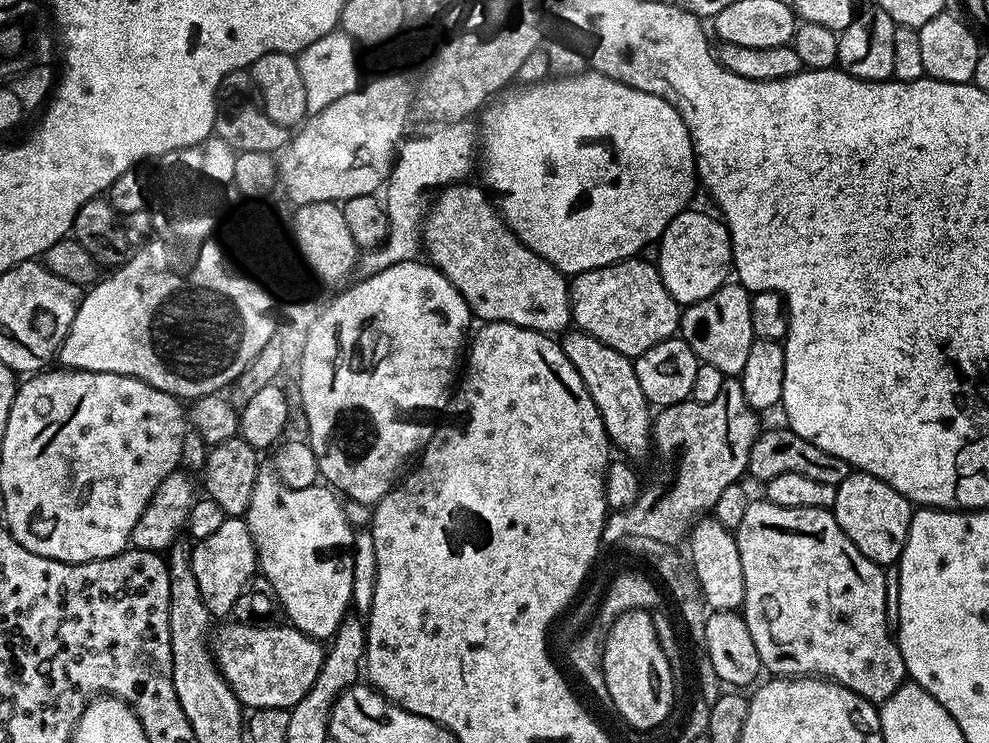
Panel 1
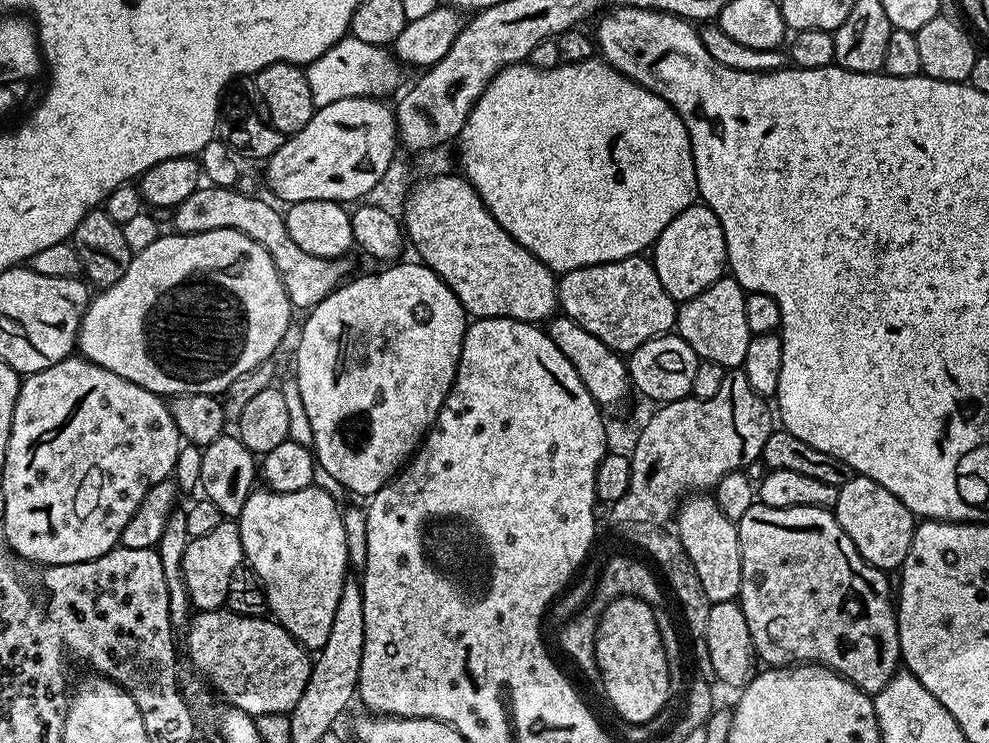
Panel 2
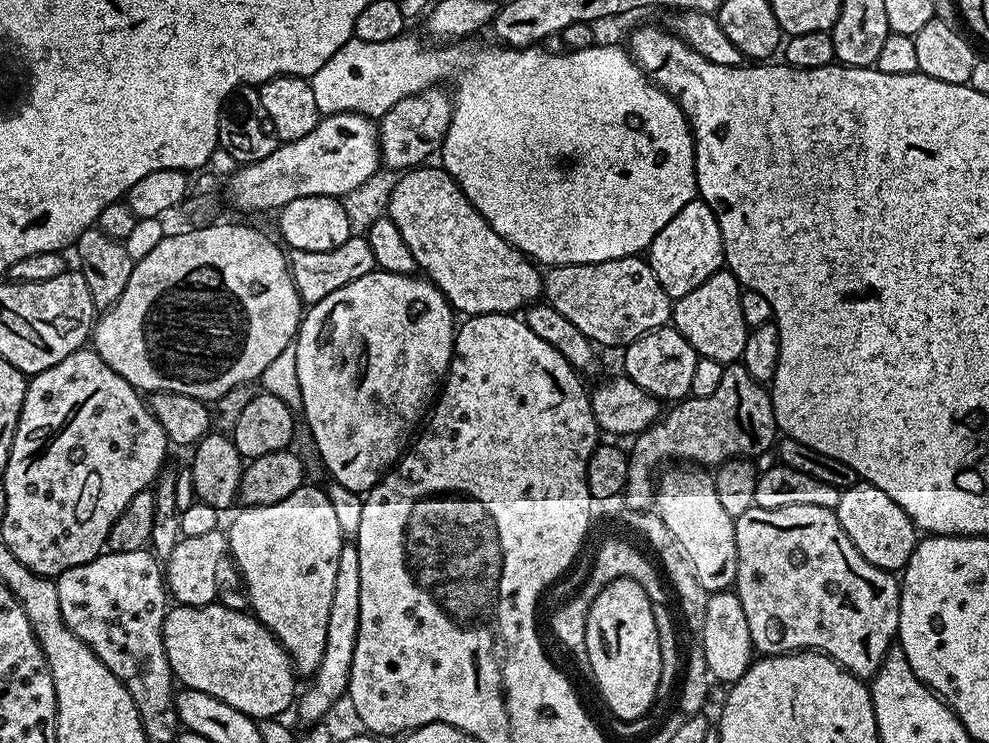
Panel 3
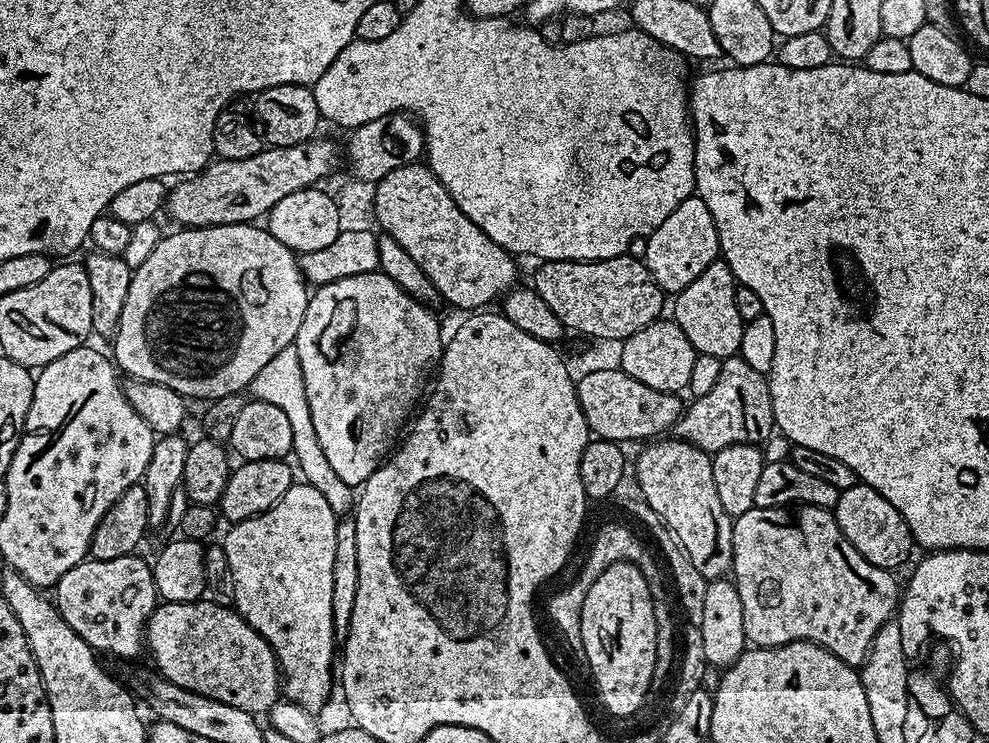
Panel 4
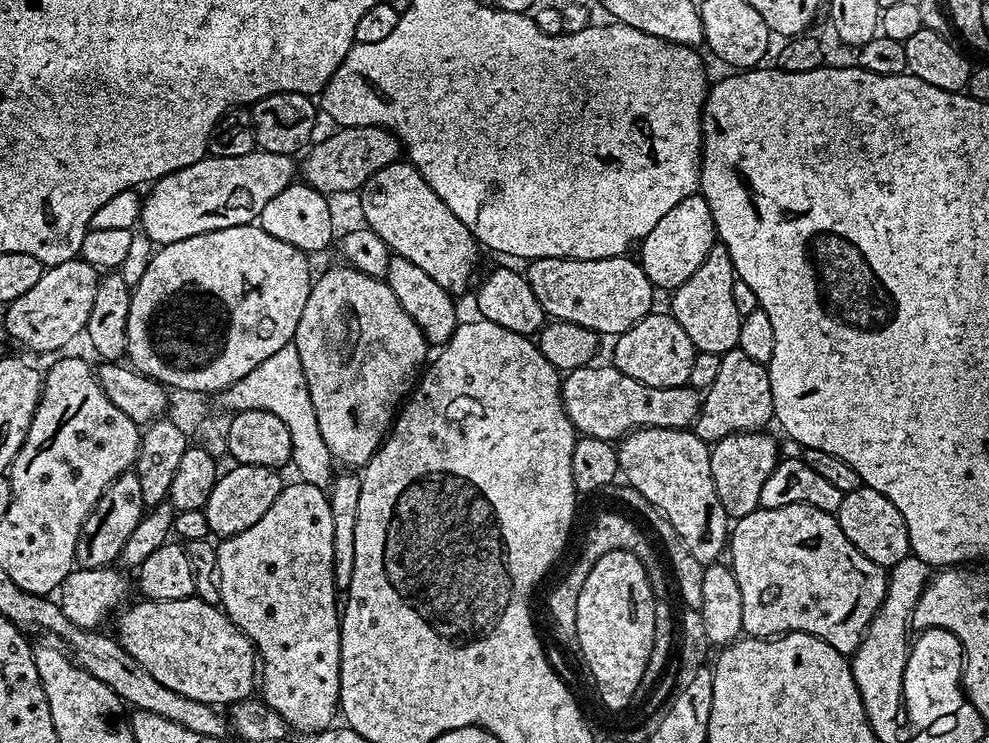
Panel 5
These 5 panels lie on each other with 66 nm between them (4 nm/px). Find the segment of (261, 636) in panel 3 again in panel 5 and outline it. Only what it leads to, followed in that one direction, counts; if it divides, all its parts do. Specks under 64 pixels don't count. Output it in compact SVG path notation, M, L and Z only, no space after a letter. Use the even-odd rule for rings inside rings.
M197 595L181 600L139 601L133 608L119 613L114 635L143 668L150 670L166 690L194 698L194 702L213 706L231 706L247 700L258 688L258 653L256 648L234 626L224 609L207 604Z

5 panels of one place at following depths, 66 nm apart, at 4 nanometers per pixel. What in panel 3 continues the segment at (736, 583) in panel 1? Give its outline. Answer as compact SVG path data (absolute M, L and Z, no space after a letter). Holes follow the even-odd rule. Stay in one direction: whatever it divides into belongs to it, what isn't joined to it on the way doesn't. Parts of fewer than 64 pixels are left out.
M672 466L664 471L654 488L655 511L694 562L694 574L704 589L710 594L729 591L736 583L736 521L722 507L713 473L700 466Z

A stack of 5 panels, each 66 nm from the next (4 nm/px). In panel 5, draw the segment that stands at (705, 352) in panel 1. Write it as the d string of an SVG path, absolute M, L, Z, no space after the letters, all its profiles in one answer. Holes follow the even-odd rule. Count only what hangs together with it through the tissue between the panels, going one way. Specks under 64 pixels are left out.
M715 243L702 261L702 266L682 282L672 293L670 315L686 330L692 347L697 352L729 352L736 347L740 318L738 306L734 306L734 282L737 279L730 254L722 243Z

